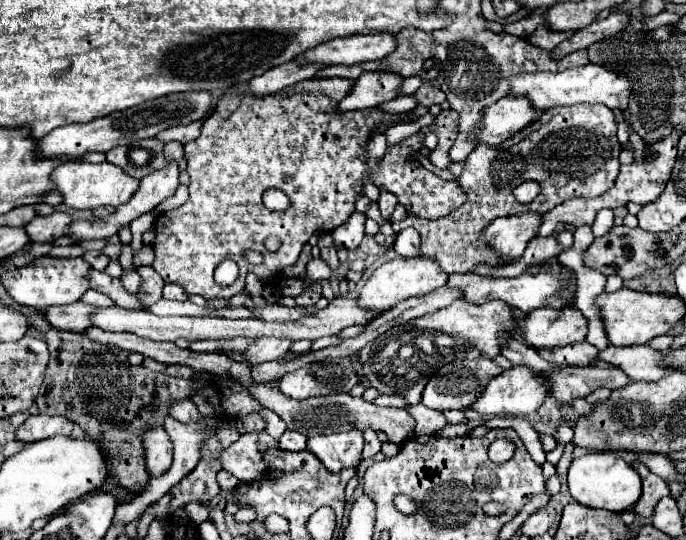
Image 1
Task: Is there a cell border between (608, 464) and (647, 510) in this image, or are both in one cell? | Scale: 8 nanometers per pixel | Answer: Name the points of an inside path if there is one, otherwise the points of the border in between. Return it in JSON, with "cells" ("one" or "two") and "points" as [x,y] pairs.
{"cells":"two","points":[[632,510],[642,495],[642,479],[633,466]]}

